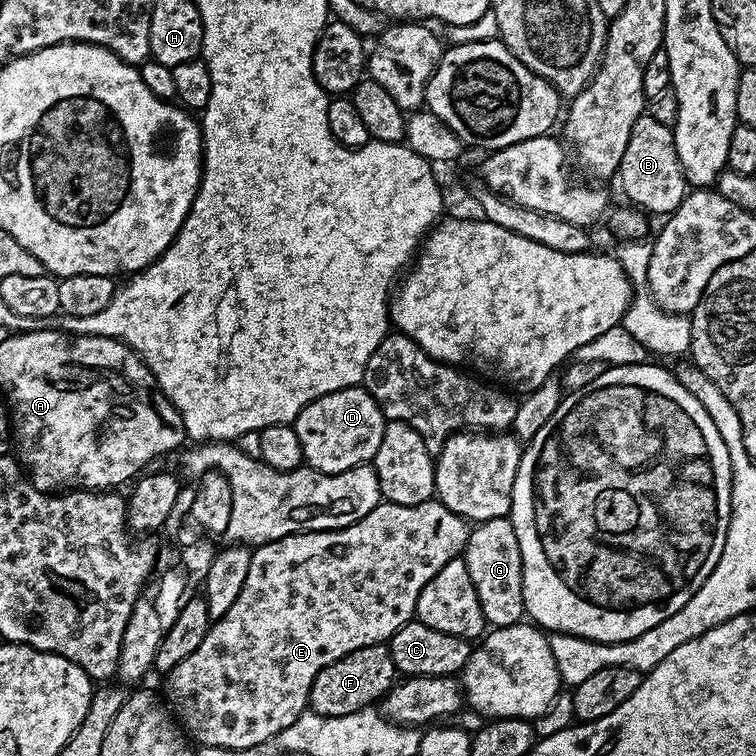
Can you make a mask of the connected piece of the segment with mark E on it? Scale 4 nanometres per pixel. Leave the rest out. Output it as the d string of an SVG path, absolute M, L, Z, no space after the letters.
M433 498L418 506L381 502L377 508L370 510L370 514L366 514L366 518L334 532L298 532L294 536L259 545L250 558L250 570L246 573L246 582L242 582L242 590L234 601L234 606L230 606L230 610L226 610L220 620L212 621L206 638L202 638L198 650L194 650L190 658L182 658L182 662L178 662L174 670L167 672L165 680L168 681L164 684L163 695L172 715L197 745L206 748L233 748L239 754L243 748L257 748L259 744L275 741L278 733L286 730L286 726L293 724L308 708L310 686L323 668L362 646L391 640L401 626L415 617L418 594L424 589L426 582L430 582L430 578L434 578L434 574L438 574L438 570L446 566L446 562L457 559L463 553L469 531L469 521L454 514L439 499Z

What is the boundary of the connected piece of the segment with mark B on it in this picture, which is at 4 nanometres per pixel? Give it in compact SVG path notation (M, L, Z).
M647 114L634 122L630 142L626 142L626 154L622 154L619 180L621 190L632 199L629 201L653 217L667 217L684 201L690 185L684 178L682 162L678 162L678 150L674 146L674 134L669 125Z

